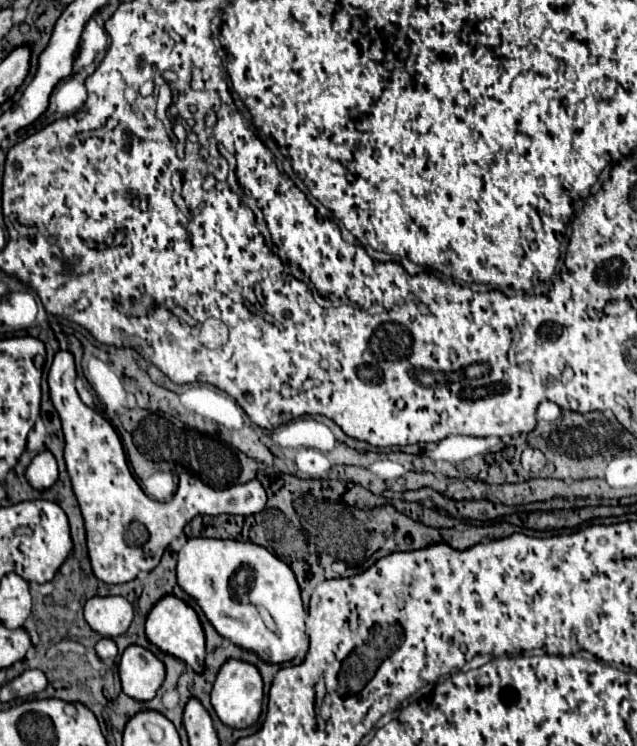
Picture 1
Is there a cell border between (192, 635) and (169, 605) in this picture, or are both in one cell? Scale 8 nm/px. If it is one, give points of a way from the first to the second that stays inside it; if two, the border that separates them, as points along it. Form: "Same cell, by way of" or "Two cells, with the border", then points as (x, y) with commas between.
Same cell, by way of (183, 618)

